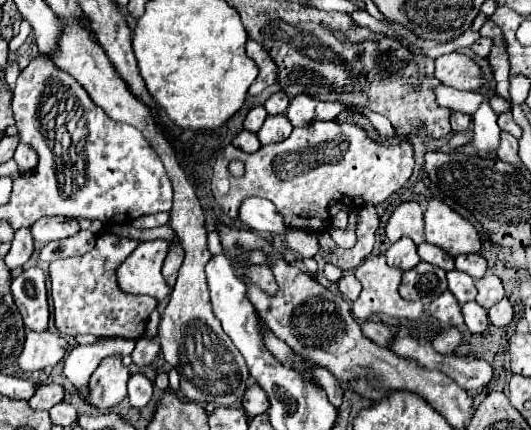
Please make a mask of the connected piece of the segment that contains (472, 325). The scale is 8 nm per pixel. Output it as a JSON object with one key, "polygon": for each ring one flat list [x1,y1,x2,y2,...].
{"polygon":[[469,302,463,306,463,316,465,316,465,326,473,334,481,334,487,330,489,320,487,320,487,310,481,308,477,302]]}

